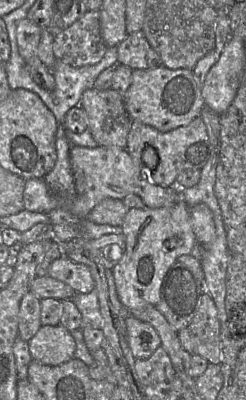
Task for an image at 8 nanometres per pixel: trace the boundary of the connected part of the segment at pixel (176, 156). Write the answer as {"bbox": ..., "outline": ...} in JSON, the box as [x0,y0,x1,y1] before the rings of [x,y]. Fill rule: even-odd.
{"bbox":[125,116,211,187],"outline":[[[200,116],[194,118],[188,125],[168,132],[160,132],[151,126],[132,120],[125,149],[134,164],[140,169],[143,177],[162,187],[176,187],[176,178],[181,172],[200,170],[211,156],[211,144],[207,129]],[[147,146],[154,147],[159,156],[159,163],[154,169],[149,168],[142,161],[142,153]]]}

